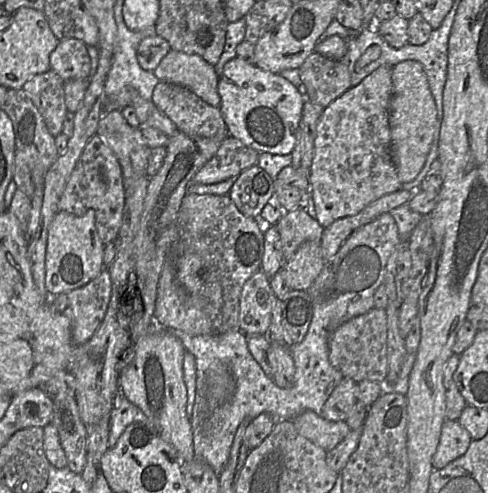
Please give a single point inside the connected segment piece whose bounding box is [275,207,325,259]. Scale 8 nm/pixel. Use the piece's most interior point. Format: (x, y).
(296, 226)

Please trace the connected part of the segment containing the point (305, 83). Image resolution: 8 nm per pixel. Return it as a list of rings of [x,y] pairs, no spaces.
[[[315,50],[299,68],[299,76],[306,101],[324,108],[351,87],[347,65]]]

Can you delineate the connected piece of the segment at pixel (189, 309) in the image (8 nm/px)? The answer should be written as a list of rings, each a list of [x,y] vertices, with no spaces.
[[[186,194],[178,212],[178,223],[179,239],[165,256],[154,317],[168,329],[190,334],[222,334],[237,330],[241,290],[244,283],[260,269],[264,232],[256,219],[242,214],[228,195]]]

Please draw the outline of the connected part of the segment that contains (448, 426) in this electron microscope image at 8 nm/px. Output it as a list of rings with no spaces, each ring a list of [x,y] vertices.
[[[446,419],[441,429],[439,444],[432,458],[433,468],[441,469],[463,455],[471,441],[469,432],[458,420]]]

